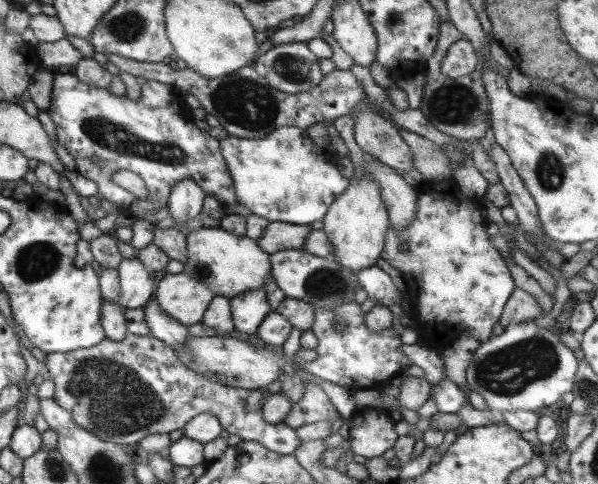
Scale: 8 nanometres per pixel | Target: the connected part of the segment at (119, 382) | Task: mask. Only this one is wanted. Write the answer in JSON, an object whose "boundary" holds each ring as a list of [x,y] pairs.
{"boundary":[[[126,332],[126,336],[118,342],[105,337],[100,343],[88,349],[75,349],[68,353],[47,353],[44,357],[44,367],[48,371],[47,379],[54,383],[52,396],[54,401],[70,413],[76,425],[110,444],[134,446],[147,435],[169,434],[171,431],[183,429],[184,424],[199,413],[216,415],[224,431],[238,435],[241,440],[254,441],[273,453],[292,455],[300,444],[296,429],[288,427],[282,421],[269,424],[262,419],[265,392],[260,389],[231,388],[206,380],[184,367],[172,348],[150,335]]]}

